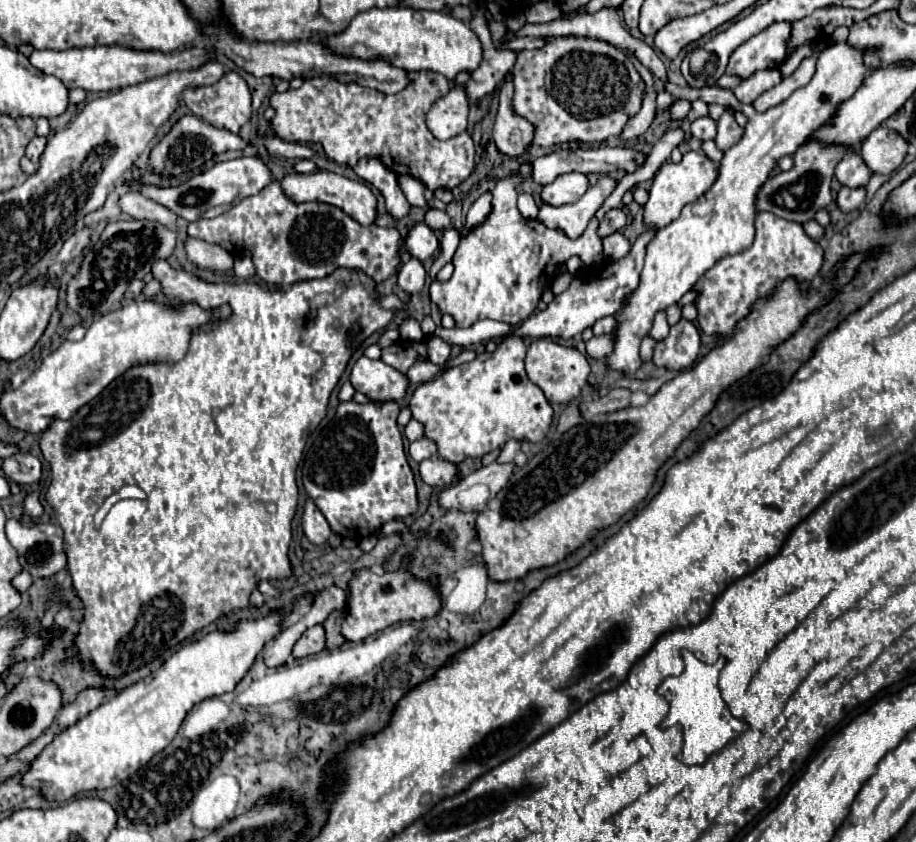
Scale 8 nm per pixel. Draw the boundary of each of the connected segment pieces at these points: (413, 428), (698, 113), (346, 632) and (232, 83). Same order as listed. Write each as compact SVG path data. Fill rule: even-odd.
M412 419L412 423L410 423L410 425L406 425L406 431L404 431L404 433L406 433L406 437L408 437L410 441L422 439L422 437L424 437L424 425Z
M696 100L692 102L691 109L687 115L687 119L690 122L696 119L708 115L708 104L702 100Z
M406 559L402 563L402 569L400 571L386 571L384 575L376 575L376 573L370 573L368 569L362 569L360 573L354 575L354 579L350 581L350 593L348 593L348 615L344 619L344 625L342 625L342 635L346 637L346 641L362 641L382 629L386 629L388 625L392 623L398 623L398 621L420 621L420 619L426 619L426 617L434 617L438 611L440 611L440 597L436 591L432 591L432 585L424 583L424 581L418 581L416 577L412 577L408 573L408 563L410 559Z
M230 71L226 73L218 83L214 85L208 85L208 87L196 87L196 89L186 89L184 91L184 101L188 105L188 109L208 121L210 125L214 127L224 127L232 133L238 133L240 127L244 123L248 123L250 115L252 115L252 107L250 107L250 89L246 85L246 81L236 73L236 71Z

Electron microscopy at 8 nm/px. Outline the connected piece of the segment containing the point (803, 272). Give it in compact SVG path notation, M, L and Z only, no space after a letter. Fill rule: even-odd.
M756 215L756 239L738 255L726 255L712 269L708 269L694 289L700 293L694 301L698 307L698 325L704 333L732 335L736 323L748 313L748 307L772 293L774 285L786 277L796 277L802 287L808 287L822 267L822 247L812 241L800 223L776 219L776 215Z

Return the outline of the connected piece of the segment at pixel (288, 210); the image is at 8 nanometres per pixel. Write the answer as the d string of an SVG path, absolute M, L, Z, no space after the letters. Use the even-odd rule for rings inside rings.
M272 181L268 187L264 187L258 195L242 199L236 207L230 211L214 217L214 219L198 219L188 225L188 235L194 239L202 239L206 243L214 243L224 247L232 257L250 255L256 265L256 275L266 281L268 285L288 287L296 281L304 279L322 279L330 275L336 267L348 267L348 269L362 269L366 275L374 277L376 281L386 281L388 277L398 273L400 267L400 249L402 249L402 235L398 229L386 229L378 225L360 225L350 215L346 215L342 209L326 205L326 203L294 203L290 201L278 181Z

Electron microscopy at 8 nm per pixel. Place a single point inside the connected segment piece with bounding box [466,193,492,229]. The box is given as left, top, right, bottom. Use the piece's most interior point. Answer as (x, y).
(477, 214)

